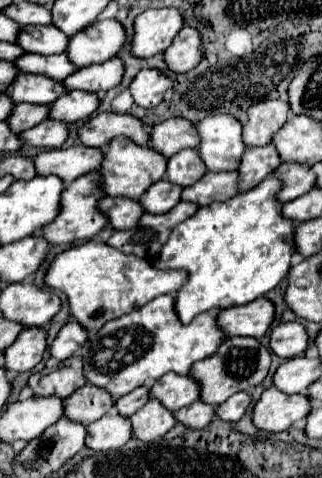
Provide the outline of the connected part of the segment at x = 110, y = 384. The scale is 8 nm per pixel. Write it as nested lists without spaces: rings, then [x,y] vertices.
[[[165,294],[131,314],[111,320],[105,328],[89,332],[89,340],[81,348],[87,382],[105,388],[113,398],[119,398],[149,380],[159,380],[159,376],[167,372],[189,374],[189,368],[195,362],[213,356],[217,344],[225,340],[225,334],[221,334],[217,324],[219,312],[221,308],[203,312],[185,326],[175,312],[175,296]]]

